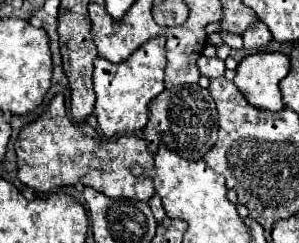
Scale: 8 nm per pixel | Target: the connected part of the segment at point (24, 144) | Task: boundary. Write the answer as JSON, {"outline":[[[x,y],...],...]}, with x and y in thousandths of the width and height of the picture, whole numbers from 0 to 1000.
{"outline":[[[181,391],[147,465],[74,523],[54,580],[57,728],[127,794],[161,794],[207,761],[247,761],[247,737],[288,770],[314,770],[361,811],[421,811],[495,827],[515,802],[515,761],[488,728],[448,728],[435,679],[462,671],[482,695],[515,687],[515,638],[482,572],[401,564],[348,597],[321,556],[294,556],[294,506],[241,506],[214,449],[214,391]]]}

